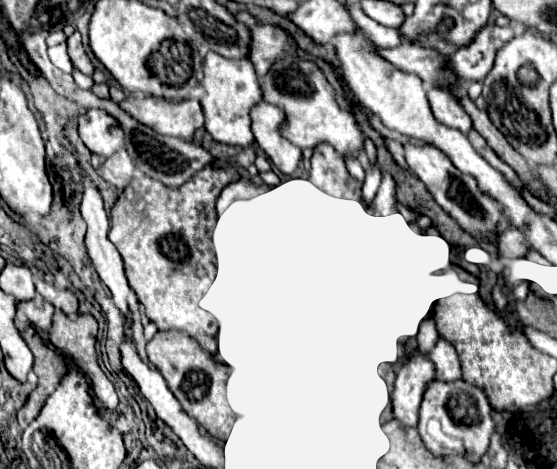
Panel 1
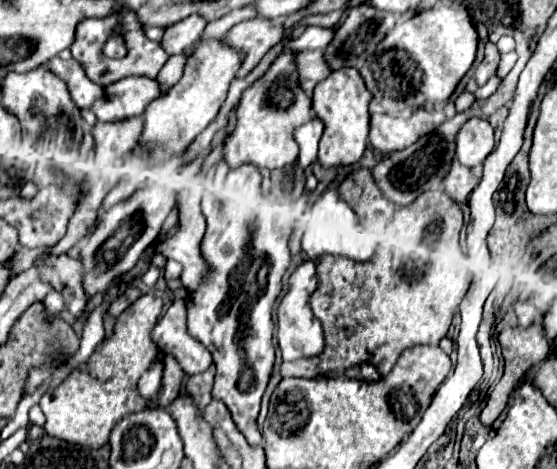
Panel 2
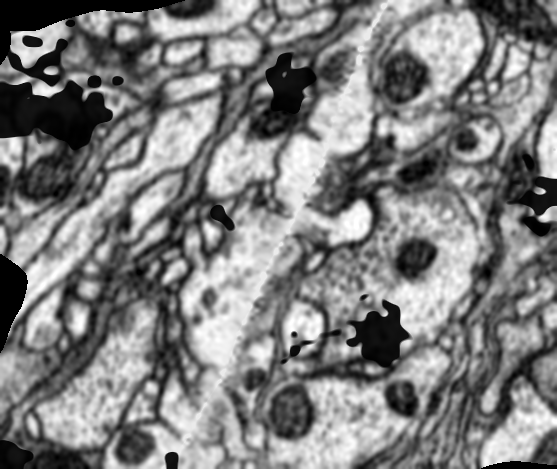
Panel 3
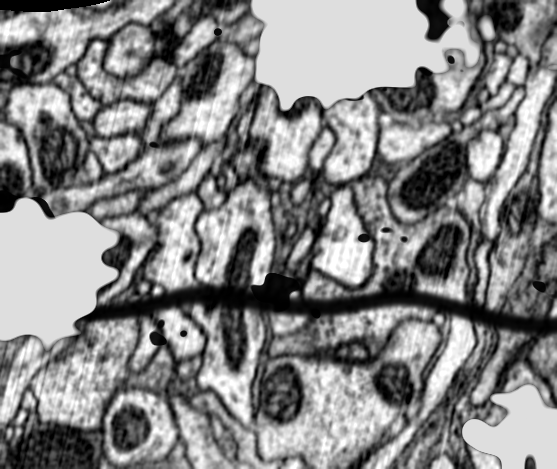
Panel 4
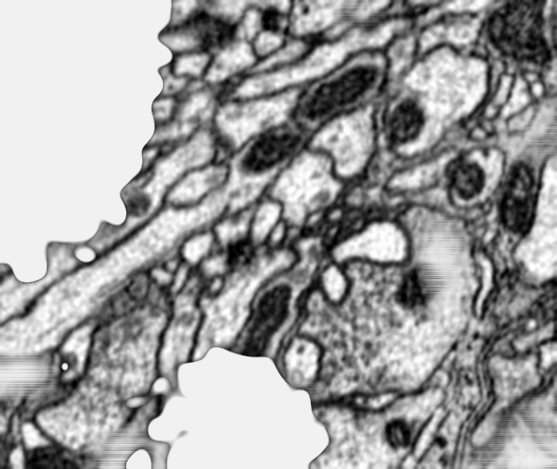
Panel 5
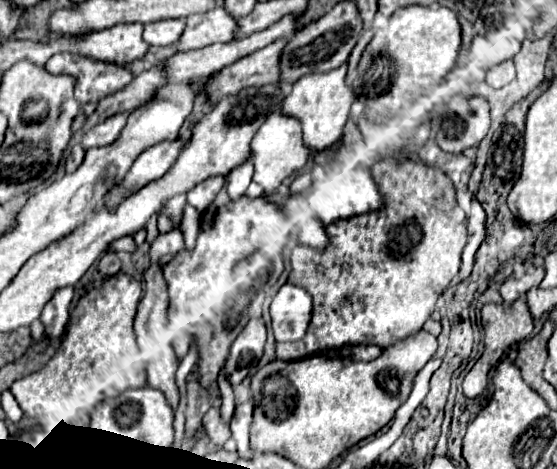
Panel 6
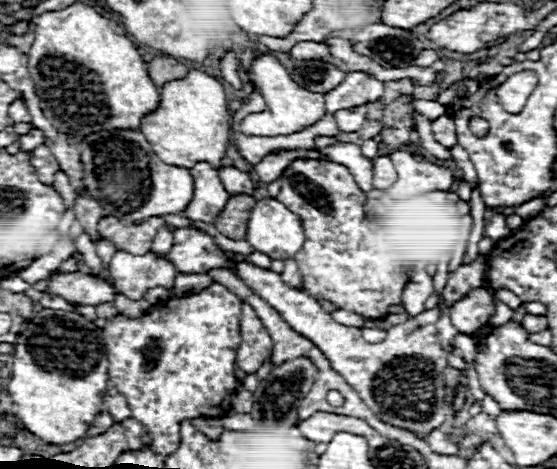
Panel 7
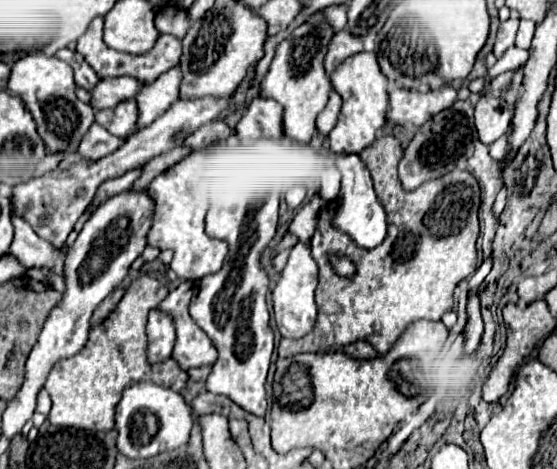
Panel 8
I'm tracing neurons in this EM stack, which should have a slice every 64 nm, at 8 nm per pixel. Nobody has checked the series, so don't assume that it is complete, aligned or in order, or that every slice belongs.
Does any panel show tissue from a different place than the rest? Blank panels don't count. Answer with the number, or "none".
7

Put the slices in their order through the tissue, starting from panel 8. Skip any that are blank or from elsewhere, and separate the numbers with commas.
8, 4, 2, 1, 3, 6, 5

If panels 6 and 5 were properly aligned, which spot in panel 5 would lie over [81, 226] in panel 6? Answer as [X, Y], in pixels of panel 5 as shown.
[108, 255]

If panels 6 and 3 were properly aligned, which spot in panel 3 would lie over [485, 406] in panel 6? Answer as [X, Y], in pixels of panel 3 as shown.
[501, 421]

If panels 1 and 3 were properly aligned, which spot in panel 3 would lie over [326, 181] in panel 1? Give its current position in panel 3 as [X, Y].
[252, 213]

